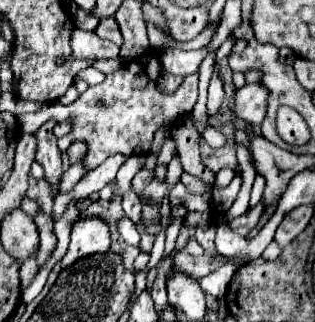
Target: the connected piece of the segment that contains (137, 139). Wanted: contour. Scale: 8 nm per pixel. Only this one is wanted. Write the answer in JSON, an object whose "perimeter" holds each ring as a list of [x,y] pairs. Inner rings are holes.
{"perimeter":[[[144,53],[132,59],[126,67],[106,75],[106,79],[100,85],[88,87],[84,93],[78,95],[74,103],[62,105],[60,101],[54,101],[52,105],[42,105],[42,109],[36,113],[20,115],[18,117],[20,129],[24,133],[34,133],[48,119],[70,121],[72,131],[62,139],[58,139],[57,145],[62,153],[72,143],[78,141],[84,141],[88,145],[88,153],[84,159],[84,173],[90,173],[114,153],[124,153],[126,157],[148,153],[154,133],[168,121],[178,121],[186,117],[192,111],[198,97],[198,73],[186,75],[174,93],[164,93],[158,87],[160,75],[162,75],[160,57],[154,53]],[[98,101],[102,101],[104,107],[98,107]]]}

